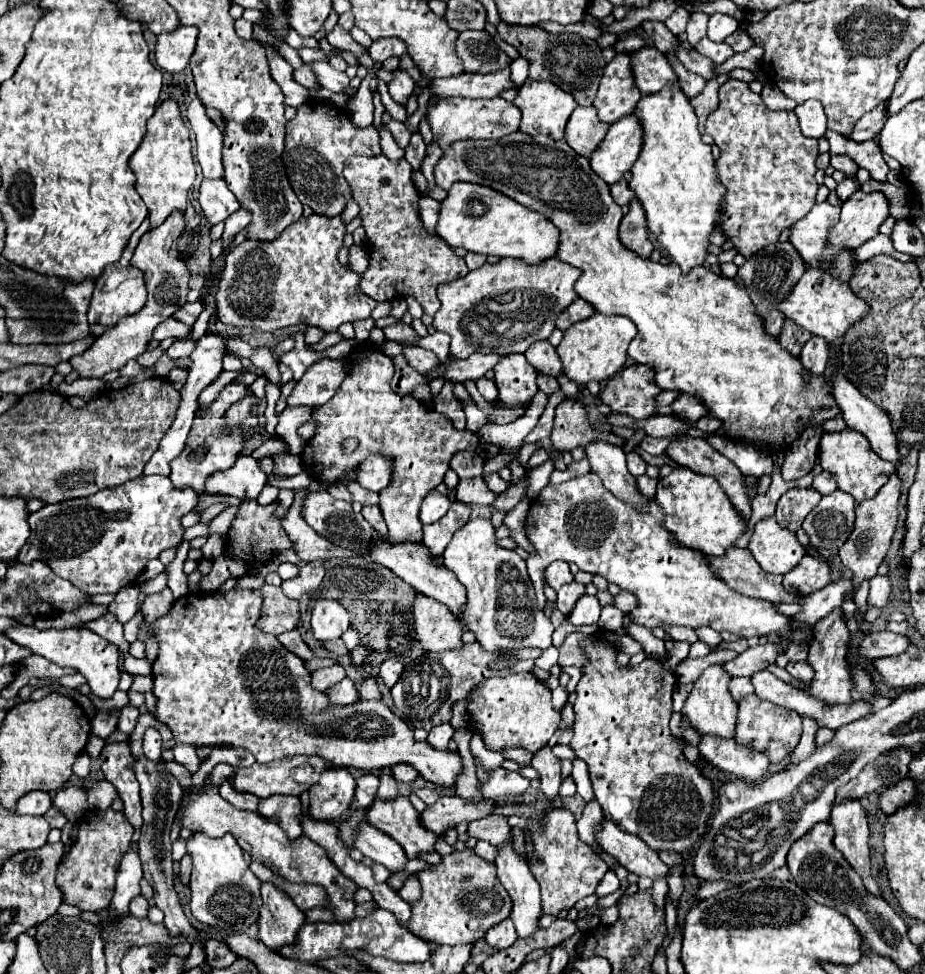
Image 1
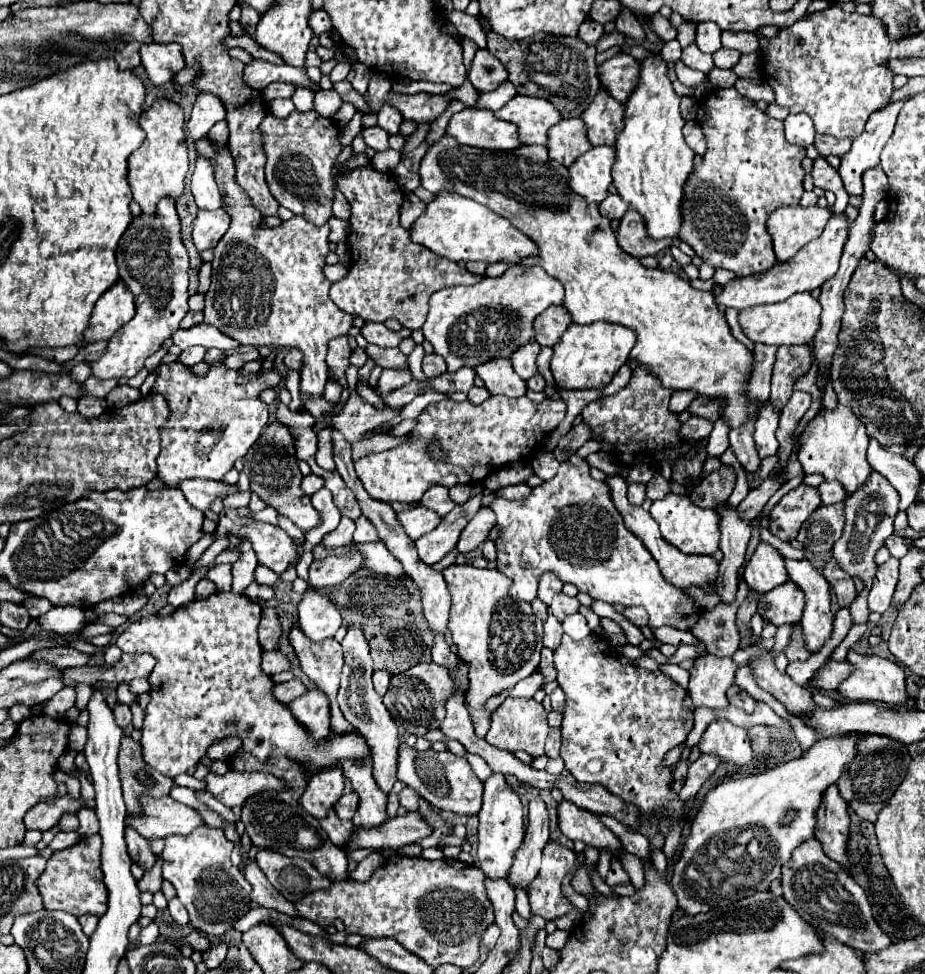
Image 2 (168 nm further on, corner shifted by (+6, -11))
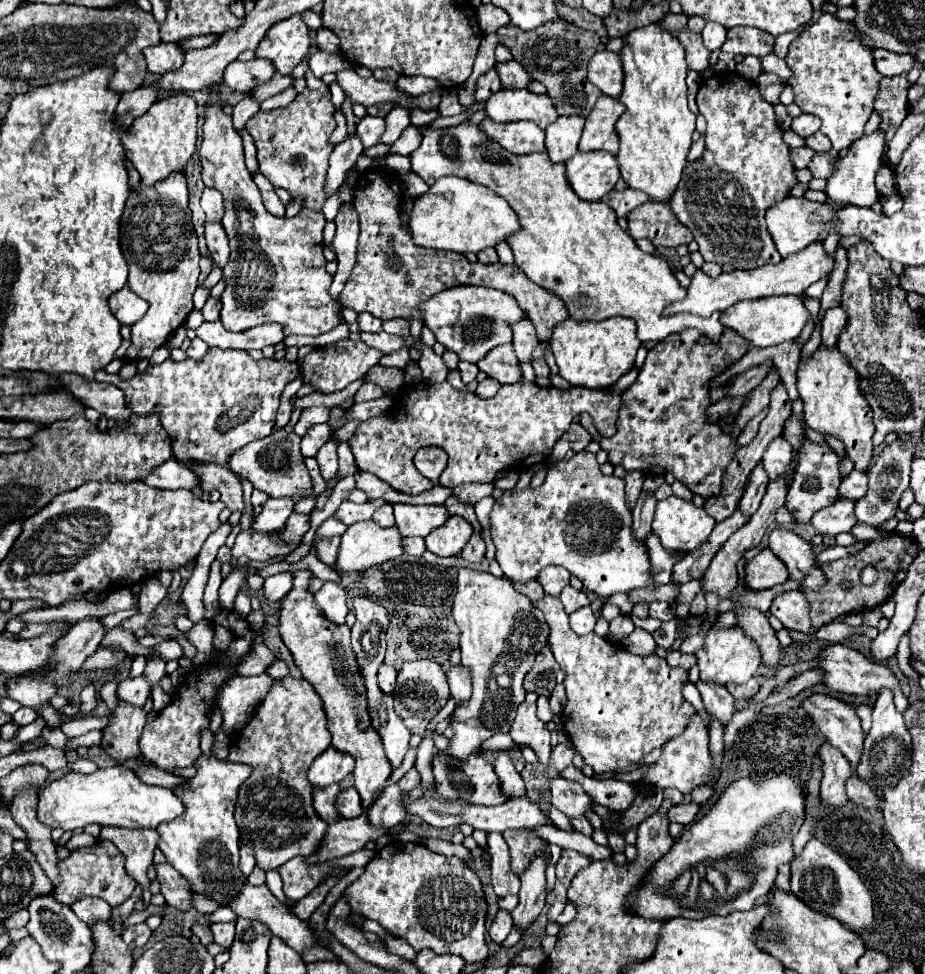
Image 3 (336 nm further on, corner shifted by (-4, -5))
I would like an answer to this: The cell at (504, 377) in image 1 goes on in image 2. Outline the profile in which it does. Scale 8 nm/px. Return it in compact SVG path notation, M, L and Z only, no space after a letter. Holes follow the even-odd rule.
M505 358L491 360L491 362L485 362L485 364L477 366L475 372L485 382L485 388L491 394L503 394L503 396L509 396L509 398L521 398L529 390L527 382L521 380L515 374L515 370L511 366L511 360L505 360Z

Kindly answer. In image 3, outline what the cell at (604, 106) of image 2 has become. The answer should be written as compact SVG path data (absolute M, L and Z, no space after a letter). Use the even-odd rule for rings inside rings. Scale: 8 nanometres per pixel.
M601 96L585 120L585 130L579 142L579 152L605 150L615 156L619 148L615 122L619 120L623 112L625 108L617 98Z

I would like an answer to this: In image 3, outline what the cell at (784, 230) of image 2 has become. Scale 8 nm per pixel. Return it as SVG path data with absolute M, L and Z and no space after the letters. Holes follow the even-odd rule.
M787 196L785 200L773 204L769 210L767 210L767 216L765 216L765 222L767 222L767 228L769 228L769 234L779 250L779 254L783 258L787 258L789 254L795 254L803 248L807 248L807 244L811 244L819 232L823 230L823 226L829 222L829 218L833 216L835 208L827 206L827 204L819 204L819 202L809 202L807 198L793 198L793 196Z

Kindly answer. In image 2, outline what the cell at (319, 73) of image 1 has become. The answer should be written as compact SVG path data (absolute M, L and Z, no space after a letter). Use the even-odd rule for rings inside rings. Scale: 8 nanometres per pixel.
M253 60L251 64L245 66L245 82L249 82L249 86L263 90L267 84L271 82L287 82L293 86L305 86L313 92L319 92L321 88L315 88L313 82L307 76L307 70L303 68L295 68L289 64L269 64L265 60Z

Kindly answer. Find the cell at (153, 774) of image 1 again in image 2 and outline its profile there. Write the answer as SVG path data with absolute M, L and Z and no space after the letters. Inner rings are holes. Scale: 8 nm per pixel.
M131 736L121 738L117 764L123 786L123 798L129 814L141 814L141 806L137 806L137 798L141 798L141 794L149 794L151 798L169 796L173 780L161 776L157 770L149 768L143 762L141 746Z

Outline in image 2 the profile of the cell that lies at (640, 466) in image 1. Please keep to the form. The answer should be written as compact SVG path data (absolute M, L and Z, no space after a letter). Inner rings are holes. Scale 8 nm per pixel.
M631 482L631 484L629 484L629 492L627 492L627 496L629 496L629 502L631 502L631 504L641 506L641 502L645 500L645 484Z

